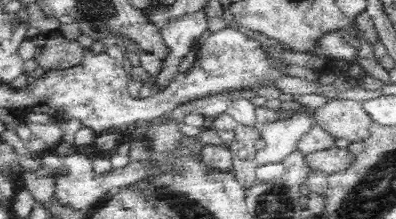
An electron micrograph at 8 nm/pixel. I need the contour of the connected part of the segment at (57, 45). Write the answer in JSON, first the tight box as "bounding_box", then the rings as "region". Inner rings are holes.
{"bounding_box":[35,30,86,71],"region":[[[54,30],[46,37],[45,45],[37,47],[35,63],[44,69],[57,71],[79,65],[84,58],[86,48],[77,40],[67,39],[60,30]]]}

